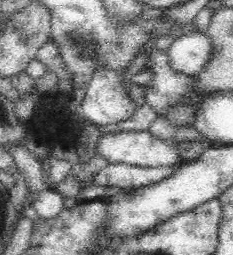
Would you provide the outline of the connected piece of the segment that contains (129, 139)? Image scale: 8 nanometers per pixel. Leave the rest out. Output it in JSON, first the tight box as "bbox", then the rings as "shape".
{"bbox":[96,130,183,167],"shape":[[[148,130],[100,133],[96,150],[108,163],[138,167],[178,167],[183,163],[174,142],[153,136]]]}

